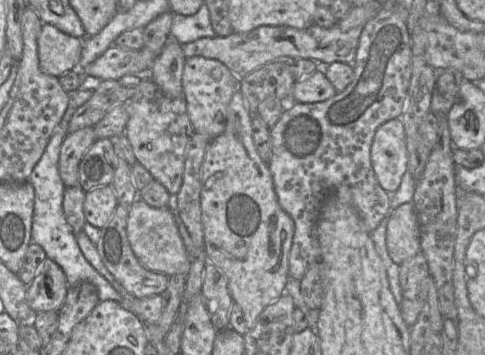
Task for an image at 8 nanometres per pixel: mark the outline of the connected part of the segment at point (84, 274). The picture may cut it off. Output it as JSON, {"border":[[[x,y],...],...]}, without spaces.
{"border":[[[67,108],[61,121],[54,129],[50,140],[33,168],[28,181],[34,188],[35,199],[31,226],[31,243],[41,246],[46,256],[63,270],[68,286],[72,287],[81,282],[90,282],[96,289],[99,301],[113,300],[122,302],[122,297],[111,284],[102,277],[85,259],[81,252],[71,226],[67,223],[63,212],[63,193],[65,186],[58,171],[60,148],[68,133],[68,124],[76,109]]]}

